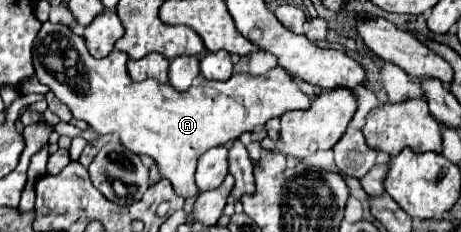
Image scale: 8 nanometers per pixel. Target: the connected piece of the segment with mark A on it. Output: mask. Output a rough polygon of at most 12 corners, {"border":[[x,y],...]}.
{"border":[[42,23],[40,83],[150,155],[182,197],[198,157],[310,99],[276,67],[176,91]]}

